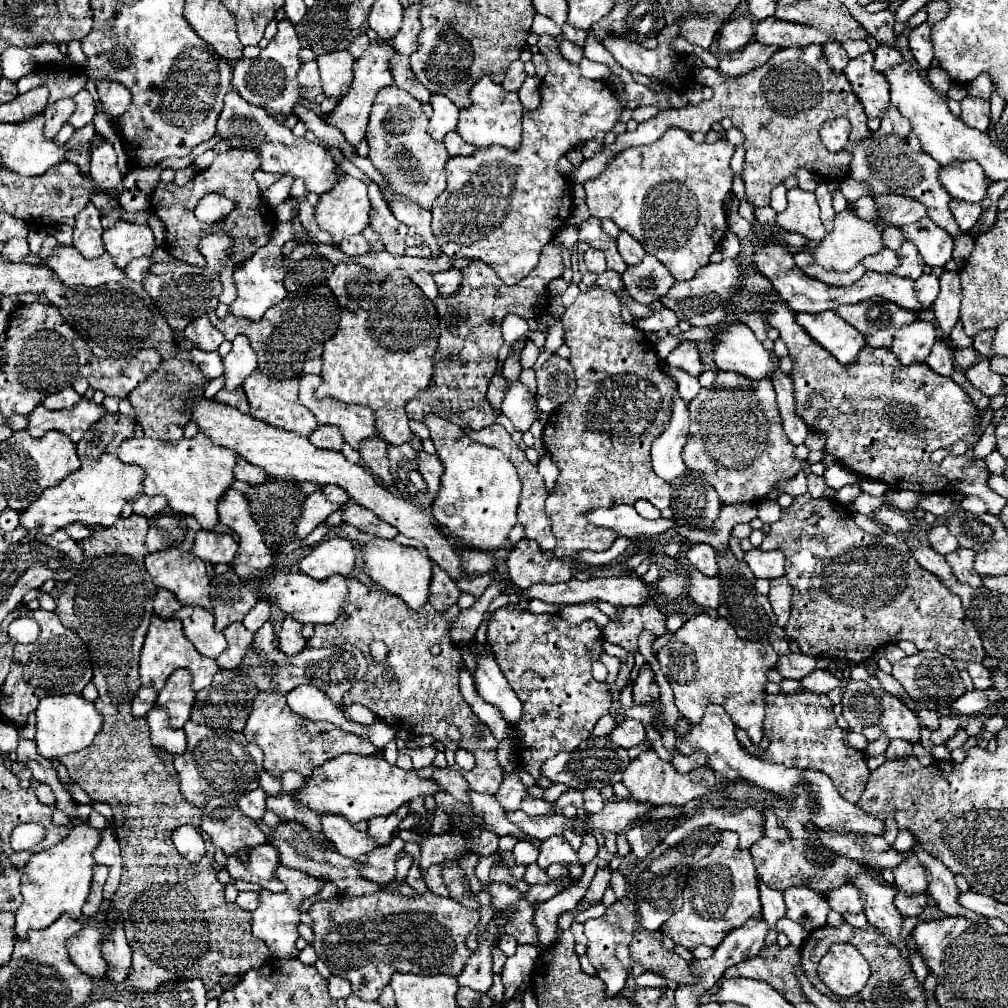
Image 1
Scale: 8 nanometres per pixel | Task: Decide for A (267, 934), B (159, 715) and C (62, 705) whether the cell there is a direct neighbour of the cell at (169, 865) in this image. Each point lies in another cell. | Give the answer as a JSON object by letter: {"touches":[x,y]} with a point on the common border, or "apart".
{"A":{"touches":[259,937]},"B":{"touches":[151,740]},"C":{"touches":[95,734]}}

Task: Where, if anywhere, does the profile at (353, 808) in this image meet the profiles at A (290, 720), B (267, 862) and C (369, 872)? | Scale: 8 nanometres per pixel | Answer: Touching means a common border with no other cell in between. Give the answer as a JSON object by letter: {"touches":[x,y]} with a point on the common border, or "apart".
{"A":{"touches":[337,756]},"B":"apart","C":"apart"}

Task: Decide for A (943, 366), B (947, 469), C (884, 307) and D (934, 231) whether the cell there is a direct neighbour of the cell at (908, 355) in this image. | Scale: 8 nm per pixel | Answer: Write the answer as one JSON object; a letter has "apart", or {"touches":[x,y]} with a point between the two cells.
{"A":{"touches":[931,349]},"B":{"touches":[901,362]},"C":{"touches":[897,329]},"D":"apart"}

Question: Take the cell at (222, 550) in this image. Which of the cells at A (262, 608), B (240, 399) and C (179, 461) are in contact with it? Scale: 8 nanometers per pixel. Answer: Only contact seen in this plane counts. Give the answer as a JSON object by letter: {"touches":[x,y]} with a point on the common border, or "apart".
{"A":"apart","B":"apart","C":{"touches":[206,531]}}

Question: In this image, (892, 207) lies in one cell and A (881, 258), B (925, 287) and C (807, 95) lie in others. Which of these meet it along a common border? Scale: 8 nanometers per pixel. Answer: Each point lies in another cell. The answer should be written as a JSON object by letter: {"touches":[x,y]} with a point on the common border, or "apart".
{"A":"apart","B":"apart","C":"apart"}

